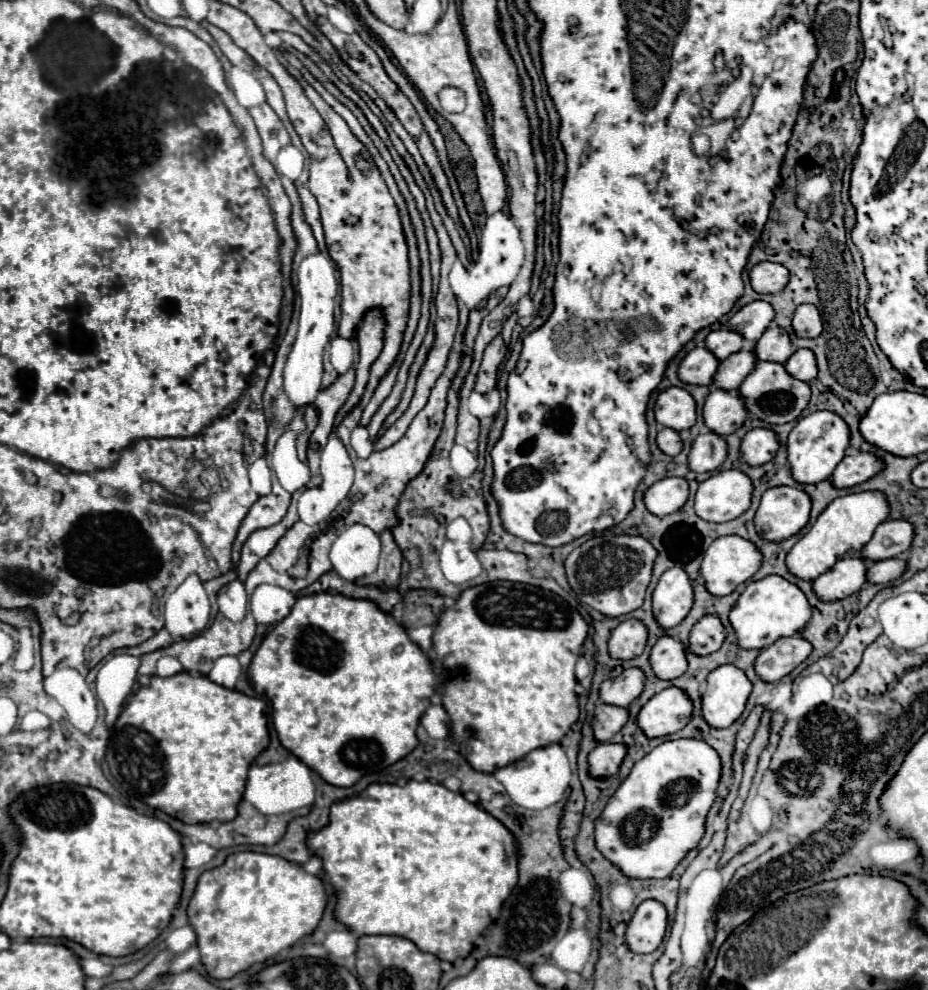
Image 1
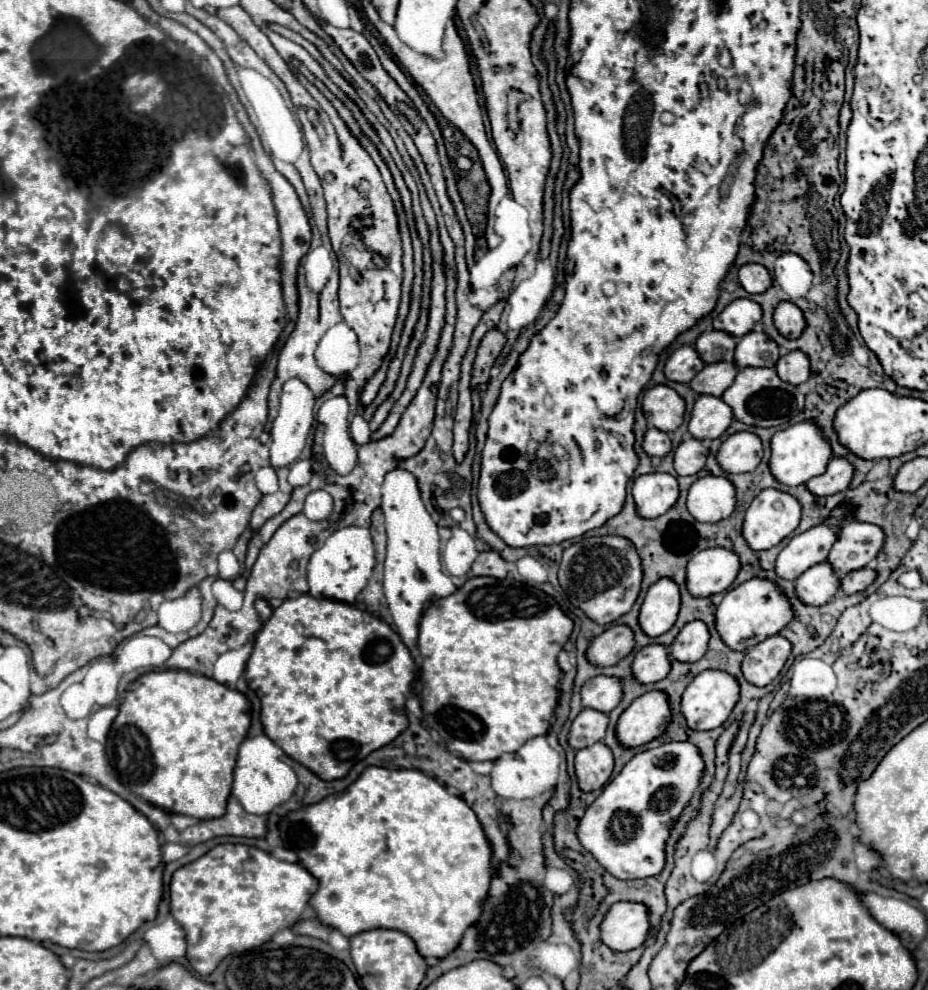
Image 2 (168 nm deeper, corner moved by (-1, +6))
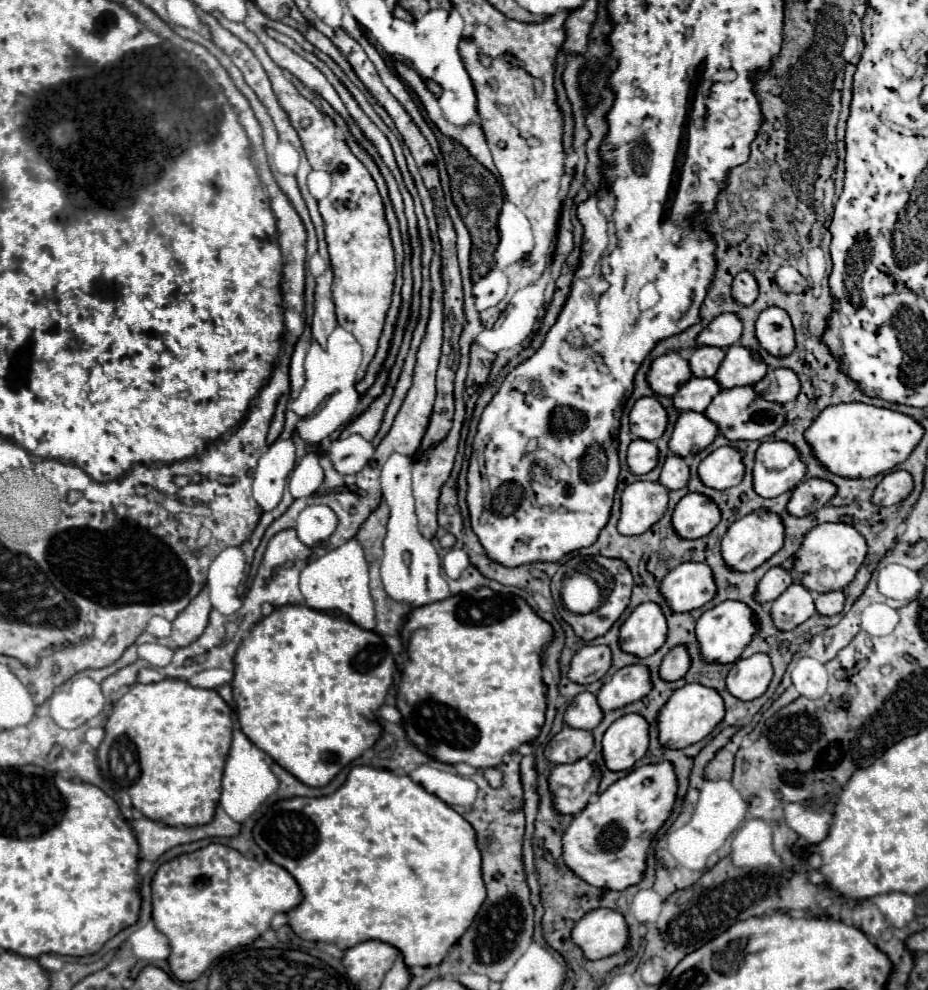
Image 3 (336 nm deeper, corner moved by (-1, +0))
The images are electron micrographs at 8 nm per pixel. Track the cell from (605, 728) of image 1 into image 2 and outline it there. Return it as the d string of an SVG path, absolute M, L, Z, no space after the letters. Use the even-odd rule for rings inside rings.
M583 709L571 725L569 743L575 749L583 749L603 741L603 733L607 731L607 717L607 713L599 713L597 709Z

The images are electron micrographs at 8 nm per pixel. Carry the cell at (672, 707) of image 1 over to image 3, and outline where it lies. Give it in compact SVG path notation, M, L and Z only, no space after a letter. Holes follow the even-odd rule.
M623 715L603 735L603 759L609 771L631 769L647 751L649 725L641 715Z

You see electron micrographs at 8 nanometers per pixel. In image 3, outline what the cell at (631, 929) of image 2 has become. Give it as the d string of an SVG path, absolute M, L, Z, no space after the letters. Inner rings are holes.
M613 909L589 911L571 931L571 941L587 959L603 959L621 951L627 939L627 923L623 915Z

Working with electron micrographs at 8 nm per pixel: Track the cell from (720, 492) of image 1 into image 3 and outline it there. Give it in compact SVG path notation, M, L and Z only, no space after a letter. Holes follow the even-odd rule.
M699 493L685 495L673 509L671 525L681 539L701 539L713 531L719 523L719 507Z

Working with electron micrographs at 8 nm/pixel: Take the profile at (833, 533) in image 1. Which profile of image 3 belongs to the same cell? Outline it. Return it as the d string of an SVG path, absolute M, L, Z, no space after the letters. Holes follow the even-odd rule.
M773 567L757 583L755 601L761 603L761 605L767 603L767 601L775 601L791 583L793 583L793 577L791 577L789 571L785 571L783 567Z

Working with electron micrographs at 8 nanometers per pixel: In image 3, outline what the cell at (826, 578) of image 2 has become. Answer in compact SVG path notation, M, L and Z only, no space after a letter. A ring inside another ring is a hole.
M793 583L779 599L773 601L769 607L773 627L779 631L793 631L801 623L805 623L811 615L815 615L815 605L811 593L801 587L799 583Z

